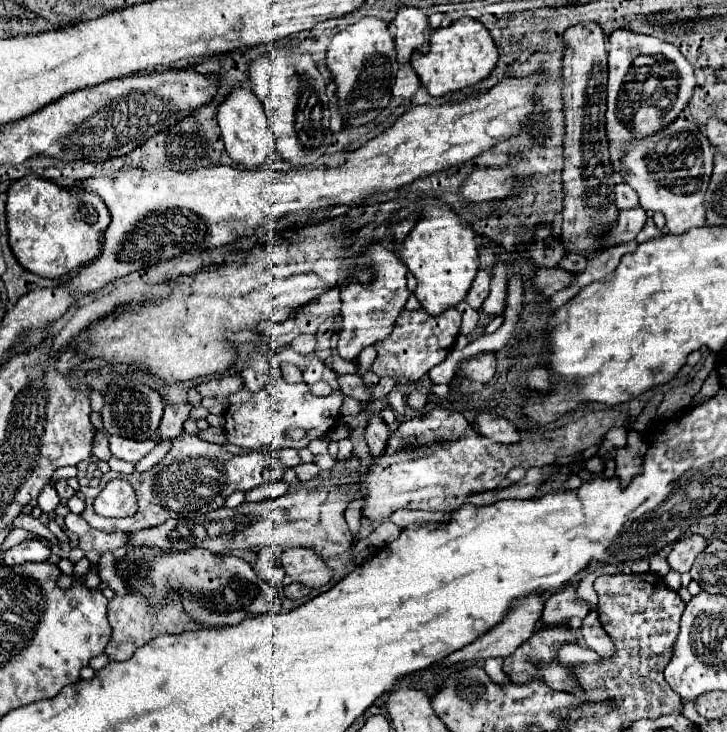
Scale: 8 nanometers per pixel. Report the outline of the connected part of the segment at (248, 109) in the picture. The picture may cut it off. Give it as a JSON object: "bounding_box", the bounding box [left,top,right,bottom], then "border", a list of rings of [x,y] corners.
{"bounding_box":[217,87,275,169],"border":[[[247,87],[231,89],[217,109],[217,121],[225,141],[225,149],[235,163],[243,163],[247,169],[255,169],[275,151],[275,137],[265,117],[265,107],[259,103],[257,95]]]}

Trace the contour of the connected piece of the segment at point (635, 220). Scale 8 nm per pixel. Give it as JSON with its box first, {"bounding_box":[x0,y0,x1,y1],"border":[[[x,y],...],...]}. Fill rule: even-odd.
{"bounding_box":[607,207,645,245],"border":[[[633,207],[633,209],[625,209],[619,211],[619,219],[617,219],[617,227],[611,229],[611,235],[607,235],[607,245],[621,245],[627,243],[631,239],[637,237],[637,233],[641,231],[641,227],[645,225],[645,211],[641,207]]]}

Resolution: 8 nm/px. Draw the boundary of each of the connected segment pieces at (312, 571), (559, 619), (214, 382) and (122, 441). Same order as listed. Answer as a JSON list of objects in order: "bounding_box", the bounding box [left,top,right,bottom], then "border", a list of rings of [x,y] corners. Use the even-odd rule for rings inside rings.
[{"bounding_box":[281,547,331,587],"border":[[[289,547],[281,555],[281,563],[285,573],[307,587],[321,587],[331,579],[331,569],[323,563],[323,559],[307,547]]]},{"bounding_box":[541,585,589,627],"border":[[[567,585],[567,589],[553,593],[545,601],[541,623],[545,627],[555,627],[555,625],[563,625],[571,617],[583,619],[587,613],[589,613],[589,605],[577,597],[575,585]]]},{"bounding_box":[197,373,243,397],"border":[[[231,373],[231,375],[223,375],[219,379],[211,379],[211,381],[203,381],[197,389],[203,397],[227,397],[229,393],[237,391],[243,387],[243,379],[239,373]]]},{"bounding_box":[109,435,155,463],"border":[[[111,435],[109,437],[109,447],[111,447],[111,453],[117,459],[137,463],[141,457],[151,453],[151,449],[155,447],[155,441],[153,439],[135,441],[135,439],[125,439],[125,437],[119,437],[119,435]]]}]

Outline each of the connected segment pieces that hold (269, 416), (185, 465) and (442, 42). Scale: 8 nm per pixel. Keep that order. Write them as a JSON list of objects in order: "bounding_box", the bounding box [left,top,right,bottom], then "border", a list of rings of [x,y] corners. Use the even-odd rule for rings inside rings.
[{"bounding_box":[225,355,343,449],"border":[[[305,355],[299,357],[299,367],[305,373],[303,383],[293,385],[287,381],[273,381],[267,383],[267,387],[263,387],[261,391],[255,391],[249,403],[241,403],[241,405],[231,405],[225,411],[225,435],[227,441],[239,447],[247,447],[247,449],[259,449],[263,445],[277,449],[277,447],[305,447],[311,439],[323,437],[339,419],[339,407],[343,403],[343,395],[337,389],[337,379],[335,373],[323,365],[323,361],[315,355]],[[315,381],[325,381],[329,385],[335,387],[335,391],[327,397],[315,397],[309,393],[309,385],[313,385]],[[289,427],[301,427],[305,429],[305,437],[301,441],[293,441],[285,435],[285,431]]]},{"bounding_box":[81,433,285,533],"border":[[[183,433],[173,439],[171,451],[153,469],[143,471],[143,473],[135,471],[131,475],[109,471],[101,477],[97,487],[83,485],[81,487],[81,491],[85,493],[83,519],[87,523],[91,523],[91,527],[95,527],[95,529],[125,531],[125,533],[135,533],[139,529],[157,527],[157,525],[165,523],[167,519],[191,519],[195,515],[205,515],[207,511],[223,507],[225,499],[229,495],[233,495],[235,491],[249,491],[263,483],[279,481],[283,475],[283,469],[285,469],[285,465],[279,461],[279,457],[275,453],[249,451],[245,455],[233,455],[233,453],[225,451],[223,445],[207,443],[195,435]],[[115,477],[129,481],[137,493],[139,511],[131,519],[103,519],[93,511],[93,499],[103,489],[103,485]]]},{"bounding_box":[411,17,499,97],"border":[[[471,17],[457,19],[447,27],[437,27],[431,35],[429,53],[415,51],[411,55],[411,63],[415,67],[415,73],[421,79],[421,85],[433,97],[443,97],[451,91],[459,91],[473,83],[479,83],[493,71],[497,59],[499,59],[499,51],[491,39],[487,27]]]}]

